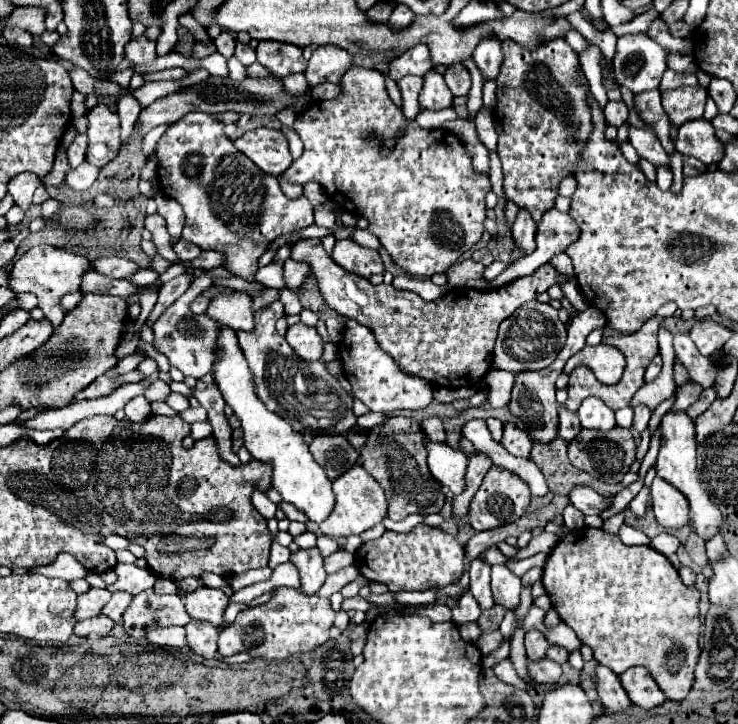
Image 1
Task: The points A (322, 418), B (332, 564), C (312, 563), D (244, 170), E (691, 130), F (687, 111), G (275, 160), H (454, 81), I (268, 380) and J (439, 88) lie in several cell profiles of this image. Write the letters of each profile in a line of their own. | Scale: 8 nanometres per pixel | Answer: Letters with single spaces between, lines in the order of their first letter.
A I
B
C
D
E
F
G
H
J

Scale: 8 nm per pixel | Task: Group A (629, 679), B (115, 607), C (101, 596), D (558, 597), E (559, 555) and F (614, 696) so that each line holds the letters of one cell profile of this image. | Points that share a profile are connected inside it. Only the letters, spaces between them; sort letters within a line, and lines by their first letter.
A
B
C
D E
F

